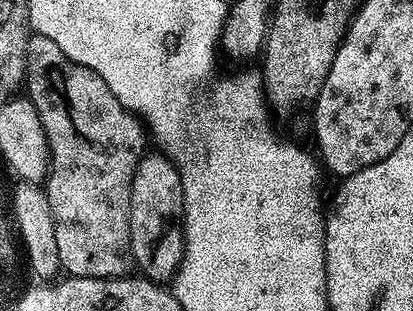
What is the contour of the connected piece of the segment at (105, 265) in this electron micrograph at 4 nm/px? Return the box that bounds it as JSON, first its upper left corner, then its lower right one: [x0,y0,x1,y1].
[26,35,150,280]

